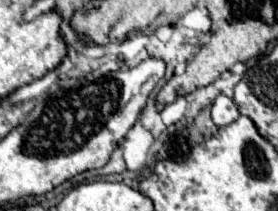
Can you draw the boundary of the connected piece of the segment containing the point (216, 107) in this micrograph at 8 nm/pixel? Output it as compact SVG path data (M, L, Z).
M218 96L212 104L212 120L216 126L228 126L238 118L238 108L232 98L228 96Z

